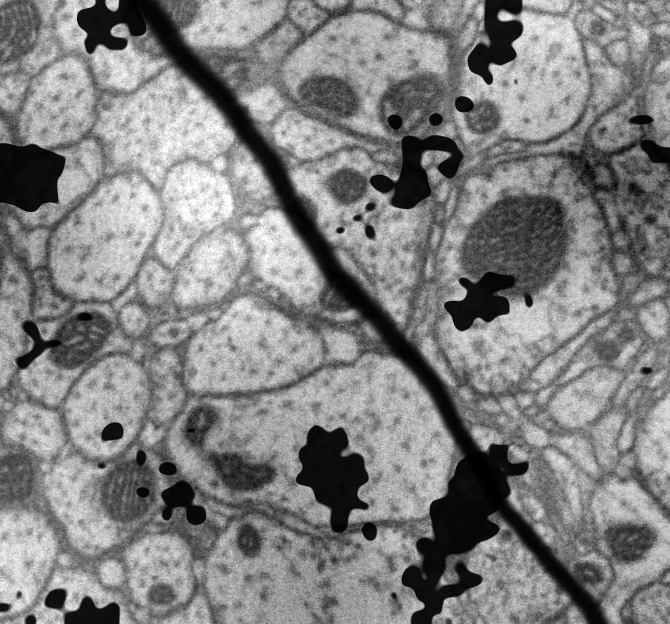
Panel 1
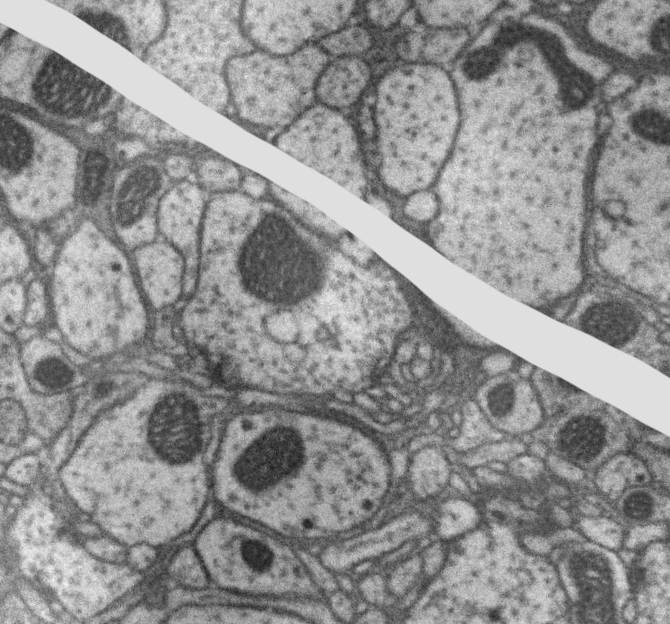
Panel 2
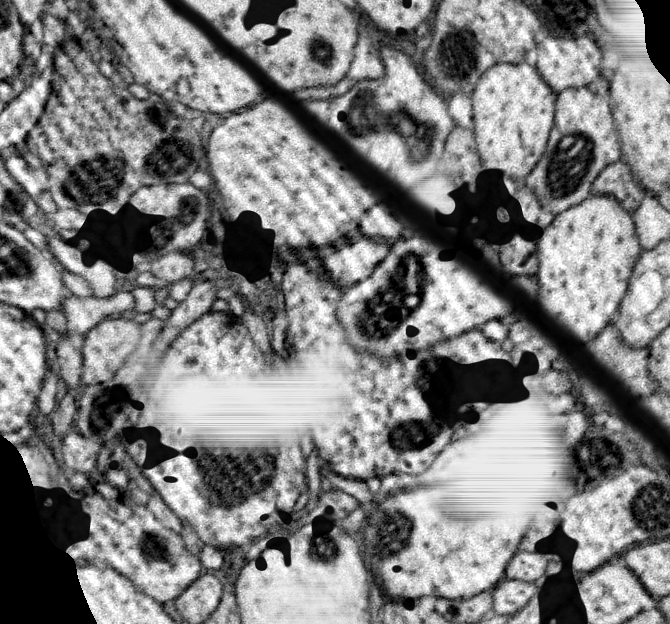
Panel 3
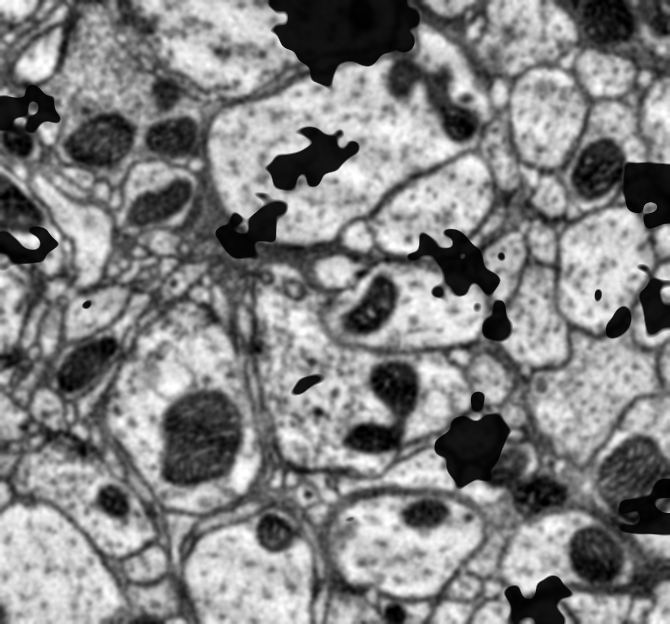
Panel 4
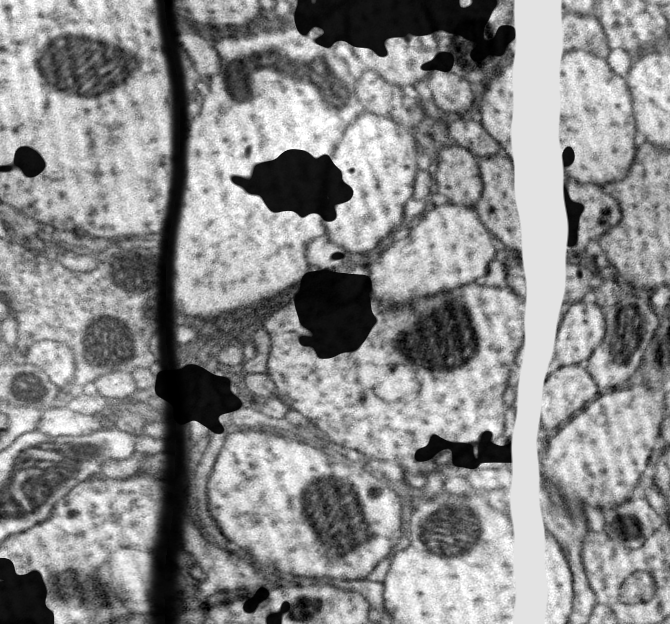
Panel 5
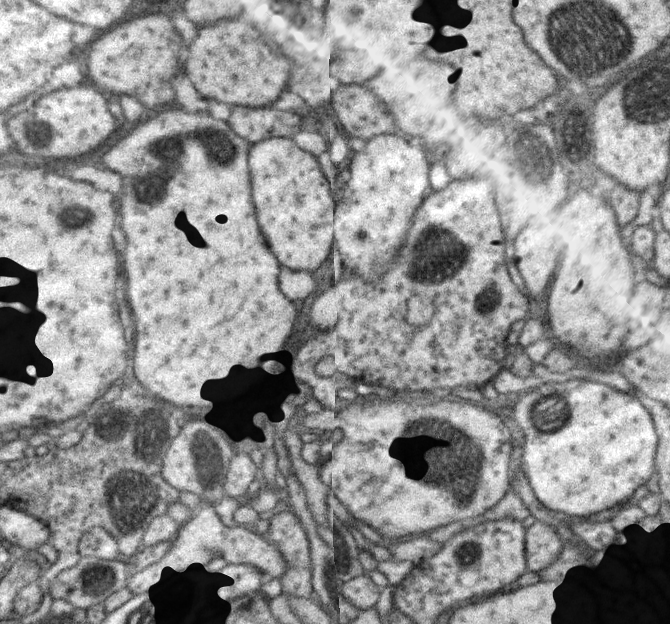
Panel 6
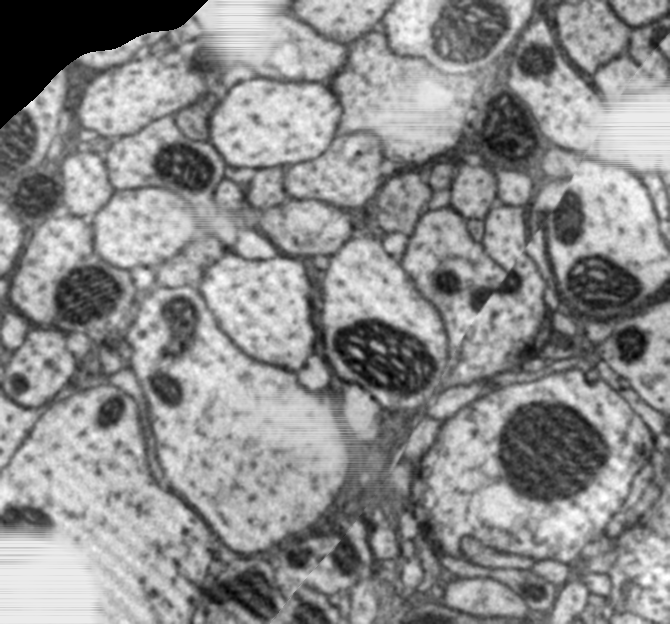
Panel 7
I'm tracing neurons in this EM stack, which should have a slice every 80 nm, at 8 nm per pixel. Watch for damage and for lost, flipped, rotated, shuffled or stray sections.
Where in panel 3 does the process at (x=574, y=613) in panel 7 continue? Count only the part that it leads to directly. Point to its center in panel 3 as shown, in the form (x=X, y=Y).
(x=80, y=454)

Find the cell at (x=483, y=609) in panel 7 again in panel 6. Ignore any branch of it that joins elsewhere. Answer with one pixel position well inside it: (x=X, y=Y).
(x=285, y=533)

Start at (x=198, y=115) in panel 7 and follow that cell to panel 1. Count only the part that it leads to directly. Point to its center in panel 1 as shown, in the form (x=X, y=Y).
(x=48, y=303)

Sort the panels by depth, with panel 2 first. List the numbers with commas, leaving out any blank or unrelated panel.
2, 5, 6, 4, 3, 1, 7

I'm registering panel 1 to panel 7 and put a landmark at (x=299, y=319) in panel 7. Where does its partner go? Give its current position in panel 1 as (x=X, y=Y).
(x=292, y=322)

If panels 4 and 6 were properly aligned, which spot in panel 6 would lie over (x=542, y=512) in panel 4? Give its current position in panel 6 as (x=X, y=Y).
(x=595, y=143)

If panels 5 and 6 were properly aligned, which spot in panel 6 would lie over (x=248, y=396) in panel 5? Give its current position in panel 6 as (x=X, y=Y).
(x=322, y=431)

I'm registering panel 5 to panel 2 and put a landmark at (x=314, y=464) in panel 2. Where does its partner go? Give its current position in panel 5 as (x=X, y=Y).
(x=298, y=494)

